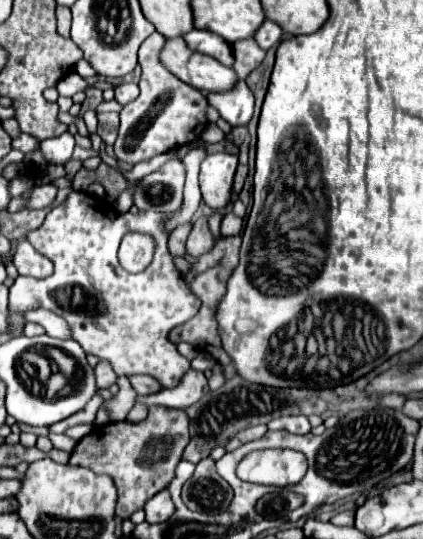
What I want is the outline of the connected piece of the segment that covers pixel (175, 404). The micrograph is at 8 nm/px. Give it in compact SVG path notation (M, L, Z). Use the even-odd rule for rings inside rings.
M188 370L180 384L170 388L170 390L160 390L156 394L148 394L148 396L138 396L136 404L144 404L144 406L166 406L166 408L188 408L194 402L198 402L204 394L208 392L208 380L204 376L204 372L198 370Z

